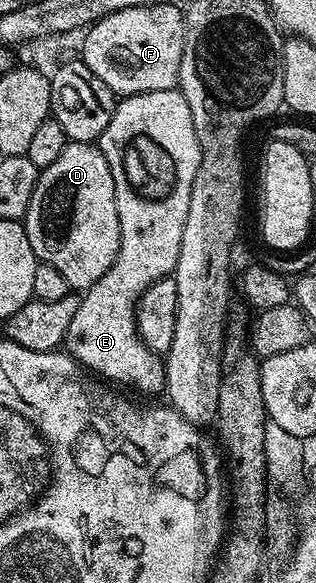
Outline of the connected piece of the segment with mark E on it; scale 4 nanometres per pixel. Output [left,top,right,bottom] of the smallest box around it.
[63,88,201,395]

